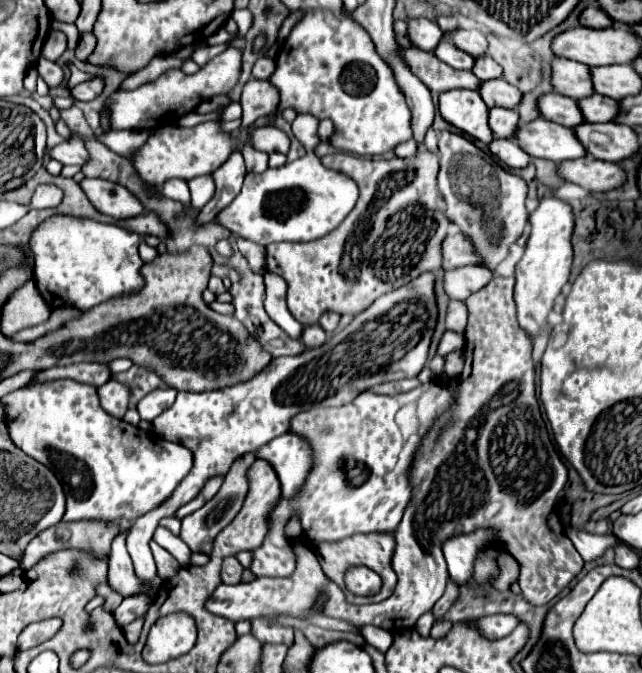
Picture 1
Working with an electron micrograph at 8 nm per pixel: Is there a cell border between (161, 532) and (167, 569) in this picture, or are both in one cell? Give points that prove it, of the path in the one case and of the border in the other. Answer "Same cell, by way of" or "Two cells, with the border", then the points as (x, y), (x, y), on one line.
Two cells, with the border (153, 540), (158, 542), (160, 547), (169, 551), (178, 560), (178, 563), (181, 563), (182, 567)

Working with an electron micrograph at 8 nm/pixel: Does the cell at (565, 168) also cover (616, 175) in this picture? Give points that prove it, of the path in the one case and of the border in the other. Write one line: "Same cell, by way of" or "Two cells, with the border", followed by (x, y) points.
Same cell, by way of (617, 172)

